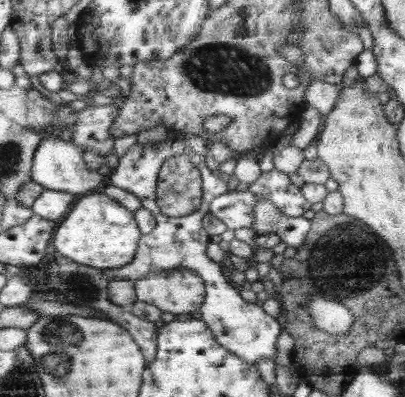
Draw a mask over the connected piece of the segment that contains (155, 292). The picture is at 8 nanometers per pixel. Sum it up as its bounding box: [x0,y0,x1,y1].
[138,269,205,314]

